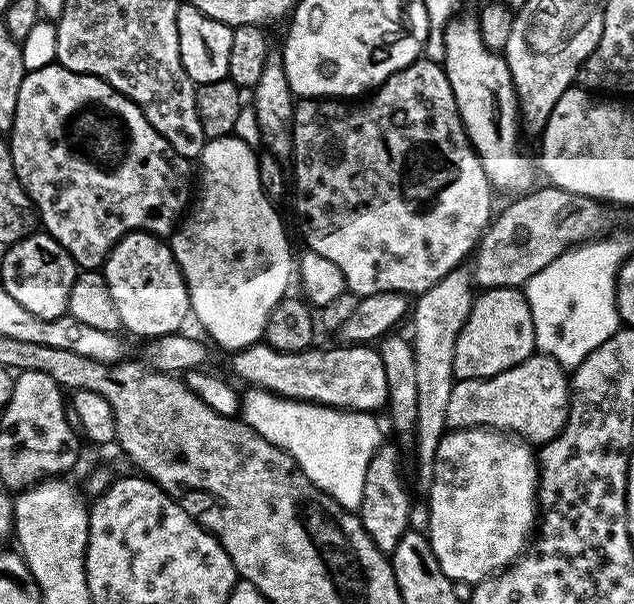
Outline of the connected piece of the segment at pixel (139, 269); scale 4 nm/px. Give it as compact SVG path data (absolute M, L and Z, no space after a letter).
M133 232L121 238L108 254L102 273L106 284L110 284L110 296L114 296L125 331L143 340L161 338L163 334L177 333L183 327L180 325L190 318L188 283L184 281L171 245L163 237Z

